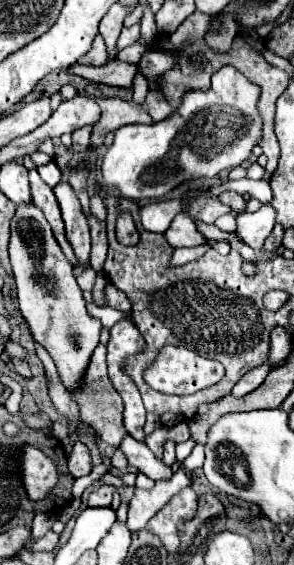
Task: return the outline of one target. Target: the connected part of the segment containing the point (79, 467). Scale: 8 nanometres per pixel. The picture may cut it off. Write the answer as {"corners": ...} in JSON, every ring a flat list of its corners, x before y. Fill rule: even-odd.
{"corners":[[80,440,74,442,74,450,72,450,72,454,68,456,68,470,70,470,70,474,72,474,74,478,86,476,86,474,90,474,90,470,92,470,90,452,88,452,88,448,86,448]]}

